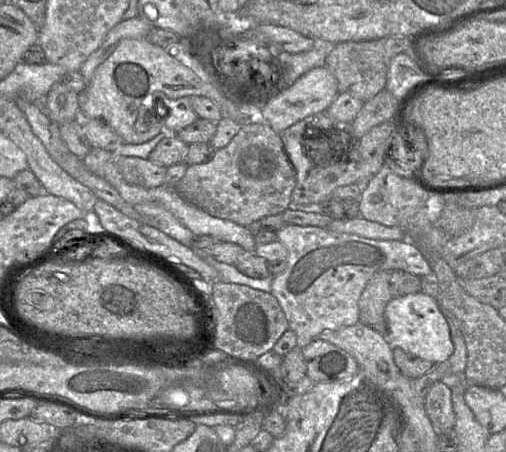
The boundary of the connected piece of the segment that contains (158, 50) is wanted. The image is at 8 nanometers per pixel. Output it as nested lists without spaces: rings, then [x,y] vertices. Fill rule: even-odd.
[[[122,39],[112,54],[101,63],[89,83],[85,88],[85,101],[81,106],[82,120],[102,120],[107,123],[126,144],[142,144],[157,136],[164,125],[165,118],[161,118],[156,112],[156,105],[162,103],[164,99],[179,99],[185,96],[202,96],[209,98],[218,106],[218,99],[224,97],[234,97],[229,93],[224,93],[217,85],[210,81],[204,81],[190,67],[164,49],[163,47],[150,42],[147,39]],[[163,92],[162,97],[153,100],[153,95]]]

